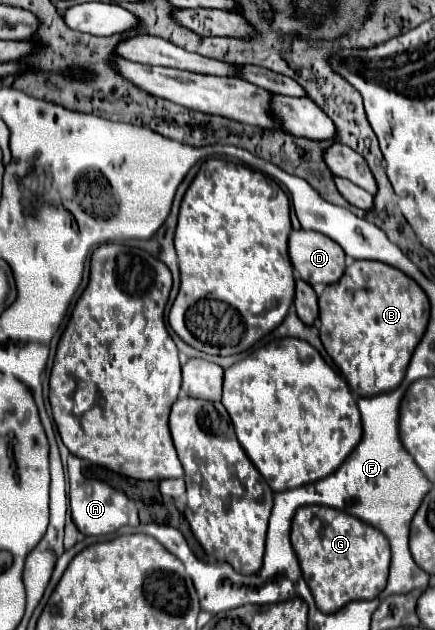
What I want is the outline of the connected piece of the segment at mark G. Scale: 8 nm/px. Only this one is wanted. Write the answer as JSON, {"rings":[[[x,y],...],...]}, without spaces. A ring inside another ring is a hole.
{"rings":[[[301,506],[293,516],[291,544],[321,612],[337,612],[353,600],[373,600],[385,588],[391,558],[389,542],[377,528],[347,512],[329,506]]]}

